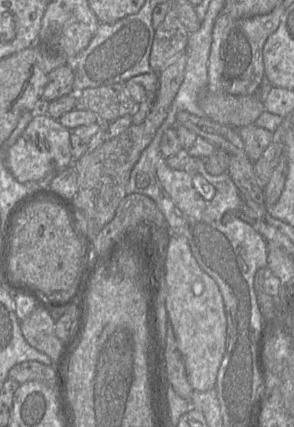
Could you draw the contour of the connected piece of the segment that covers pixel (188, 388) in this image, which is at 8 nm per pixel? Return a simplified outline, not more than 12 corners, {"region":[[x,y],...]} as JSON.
{"region":[[170,321],[166,324],[164,360],[168,383],[190,400],[194,389]]}

